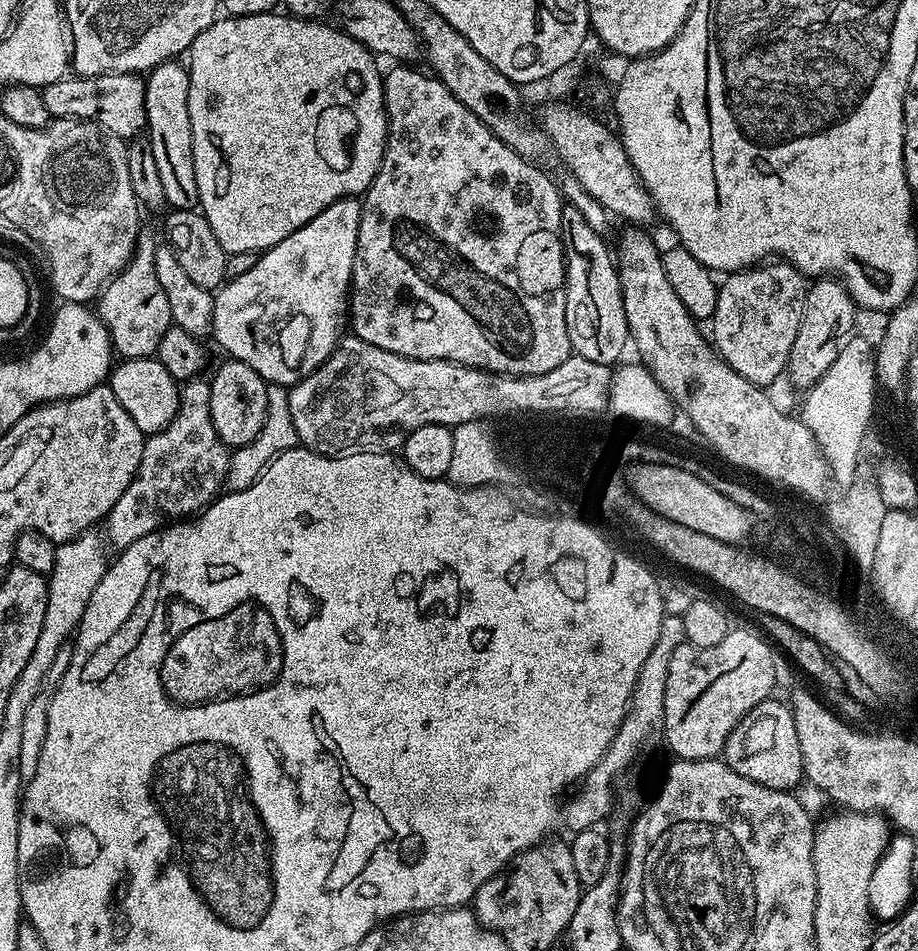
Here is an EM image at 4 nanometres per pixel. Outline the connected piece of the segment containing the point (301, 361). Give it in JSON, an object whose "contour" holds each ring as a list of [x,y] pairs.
{"contour":[[[345,198],[326,206],[318,218],[306,226],[294,230],[282,242],[268,251],[259,253],[254,266],[246,274],[227,281],[215,289],[212,298],[211,339],[220,343],[220,348],[231,359],[246,362],[268,384],[291,386],[306,378],[318,366],[330,358],[342,339],[346,321],[350,316],[350,289],[352,267],[358,246],[358,222],[361,201]]]}

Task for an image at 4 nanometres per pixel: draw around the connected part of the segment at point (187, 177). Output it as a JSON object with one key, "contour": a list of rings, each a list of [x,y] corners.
{"contour":[[[175,59],[157,64],[144,80],[146,94],[146,139],[154,154],[154,166],[158,170],[158,182],[162,182],[165,205],[177,208],[192,208],[199,205],[198,182],[194,178],[194,154],[190,134],[190,78],[188,69]]]}

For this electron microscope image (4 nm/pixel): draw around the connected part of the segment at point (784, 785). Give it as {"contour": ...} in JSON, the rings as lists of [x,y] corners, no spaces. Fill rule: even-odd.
{"contour":[[[769,698],[762,701],[758,706],[754,706],[754,710],[750,710],[740,719],[738,726],[734,726],[730,738],[726,738],[722,759],[730,766],[730,770],[742,774],[742,778],[750,778],[770,790],[792,792],[795,784],[805,779],[802,746],[798,746],[798,730],[794,730],[791,707],[785,701],[783,704],[782,701],[776,699]]]}

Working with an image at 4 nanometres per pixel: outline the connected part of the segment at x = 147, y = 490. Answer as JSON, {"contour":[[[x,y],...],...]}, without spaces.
{"contour":[[[204,378],[183,381],[174,418],[162,431],[145,439],[142,462],[130,486],[126,486],[126,494],[114,502],[107,514],[107,543],[119,550],[138,542],[138,538],[146,538],[146,534],[203,512],[221,495],[229,463],[230,449],[218,438],[210,418],[209,381]]]}

